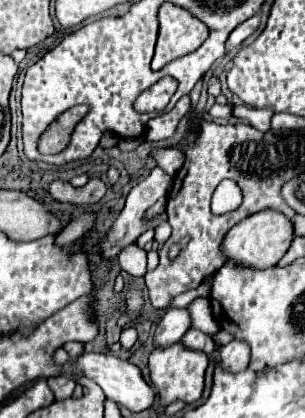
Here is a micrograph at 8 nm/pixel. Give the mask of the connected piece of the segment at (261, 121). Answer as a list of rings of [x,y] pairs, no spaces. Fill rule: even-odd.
[[[234,105],[233,116],[239,118],[239,115],[248,119],[252,127],[256,127],[256,129],[265,133],[270,130],[270,119],[272,119],[274,111],[272,109],[251,109],[244,105]]]

